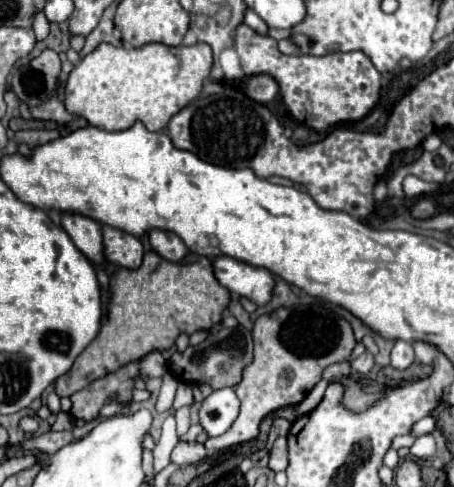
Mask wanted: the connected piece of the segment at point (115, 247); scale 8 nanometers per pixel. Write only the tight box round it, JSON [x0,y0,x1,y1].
[103,225,143,269]

